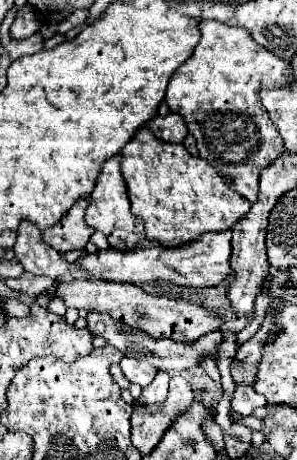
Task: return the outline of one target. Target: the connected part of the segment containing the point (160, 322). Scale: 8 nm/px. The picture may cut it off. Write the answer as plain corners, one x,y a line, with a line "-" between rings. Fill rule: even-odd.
103,280
61,282
55,292
55,298
63,298
65,306
107,312
115,320
125,322
133,328
139,328
153,338
171,338
175,342
187,342
187,344
195,342
197,338
201,338
207,332
219,330
223,324
223,318
209,308
203,308
203,306
187,302
187,300
175,300
175,298
167,298
167,296
151,296
133,284
117,284
117,282
103,282

